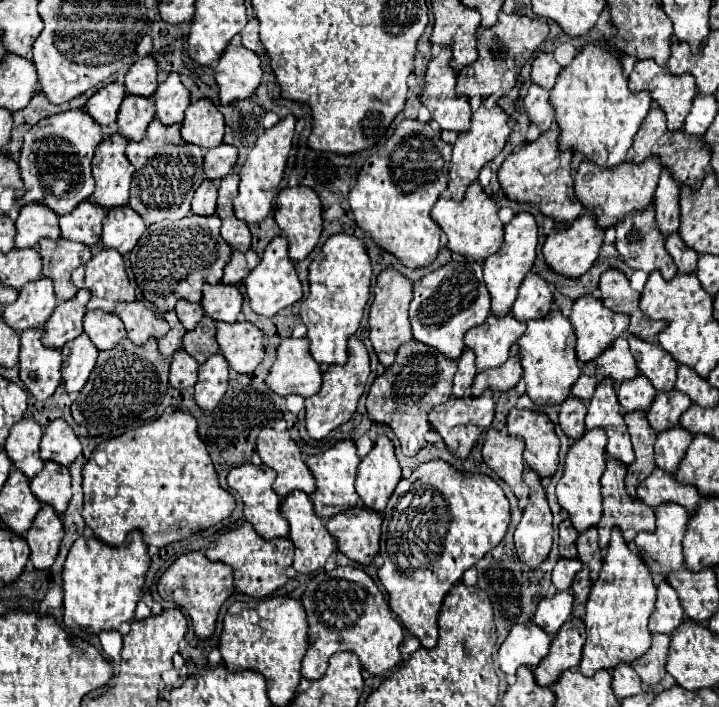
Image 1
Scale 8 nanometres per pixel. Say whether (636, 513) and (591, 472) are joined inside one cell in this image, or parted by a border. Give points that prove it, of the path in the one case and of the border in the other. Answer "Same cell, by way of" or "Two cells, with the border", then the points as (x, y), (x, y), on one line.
Two cells, with the border (599, 524), (602, 518), (602, 496), (600, 495), (600, 479), (603, 475), (603, 472), (605, 472), (608, 457)

